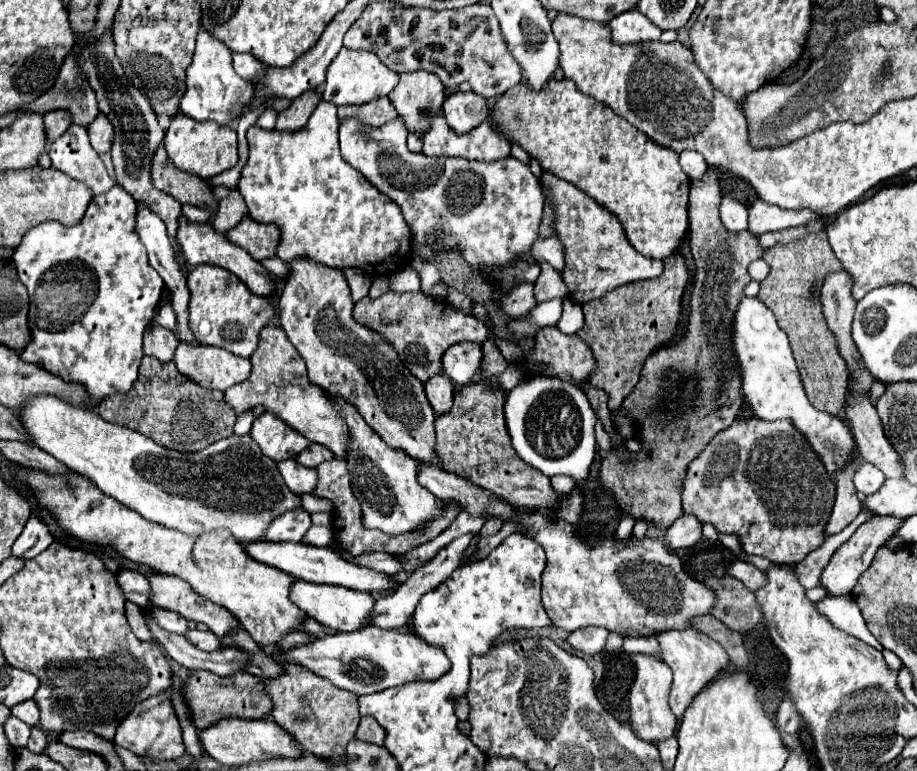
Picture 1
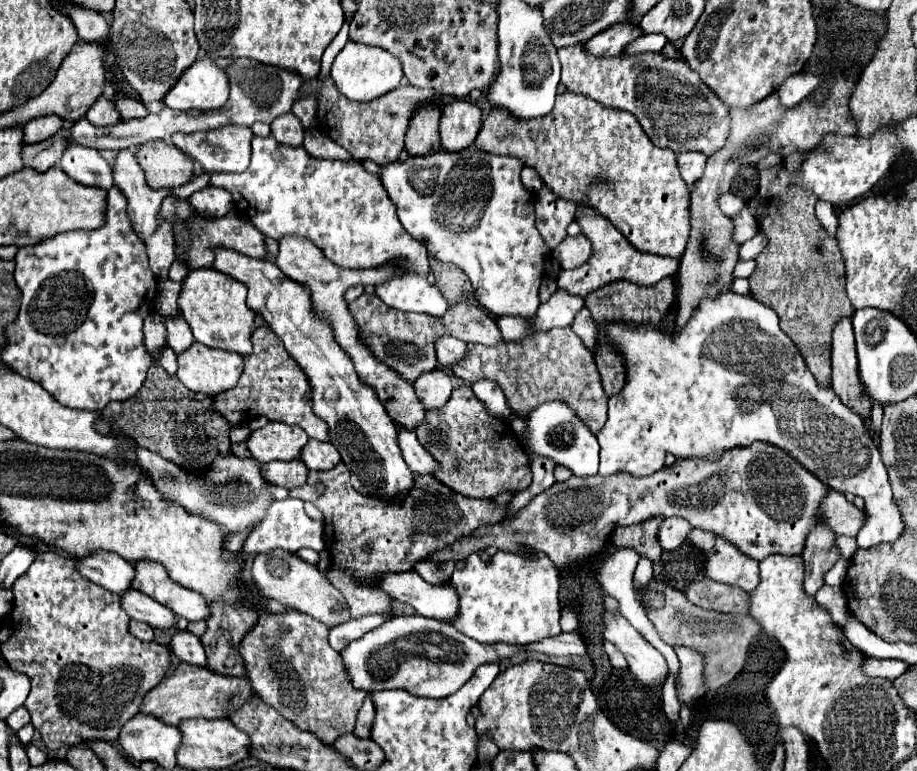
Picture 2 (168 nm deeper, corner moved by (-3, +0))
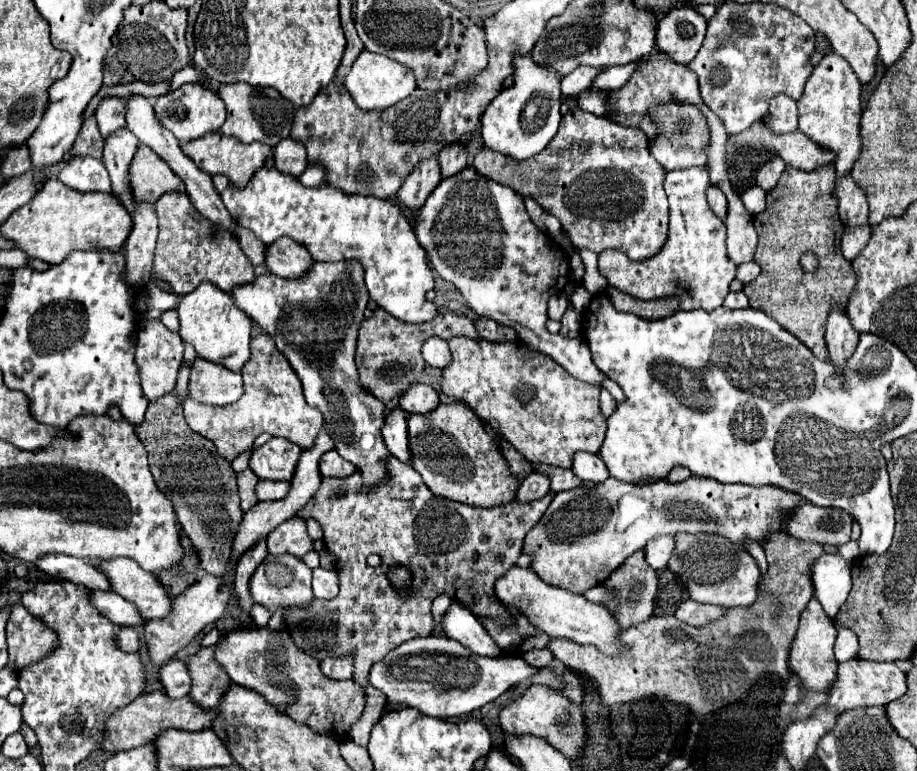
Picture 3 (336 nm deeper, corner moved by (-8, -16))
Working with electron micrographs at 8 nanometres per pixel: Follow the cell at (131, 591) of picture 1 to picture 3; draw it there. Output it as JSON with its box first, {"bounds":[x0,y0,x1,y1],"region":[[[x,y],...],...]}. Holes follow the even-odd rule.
{"bounds":[36,554,112,592],"region":[[[48,554],[40,558],[36,566],[50,578],[60,578],[60,580],[68,580],[74,584],[82,584],[88,590],[102,590],[102,592],[112,590],[108,576],[100,572],[100,568],[96,568],[94,564],[88,564],[80,558],[72,558],[66,554]]]}

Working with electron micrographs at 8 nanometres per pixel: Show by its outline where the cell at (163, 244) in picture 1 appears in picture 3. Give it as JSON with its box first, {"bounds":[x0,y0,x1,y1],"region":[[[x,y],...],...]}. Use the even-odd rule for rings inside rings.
{"bounds":[104,128,138,216],"region":[[[126,128],[114,132],[108,140],[104,140],[104,164],[112,180],[112,194],[124,204],[130,216],[134,216],[138,202],[134,200],[134,192],[130,188],[130,164],[138,148],[136,136]]]}

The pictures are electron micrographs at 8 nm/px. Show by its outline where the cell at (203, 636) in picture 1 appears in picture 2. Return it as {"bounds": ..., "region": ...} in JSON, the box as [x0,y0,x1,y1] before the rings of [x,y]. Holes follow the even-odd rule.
{"bounds":[169,630,205,666],"region":[[[179,630],[173,634],[171,644],[169,644],[171,654],[175,654],[181,662],[195,664],[195,666],[205,666],[205,650],[203,644],[197,636],[193,636],[187,630]]]}

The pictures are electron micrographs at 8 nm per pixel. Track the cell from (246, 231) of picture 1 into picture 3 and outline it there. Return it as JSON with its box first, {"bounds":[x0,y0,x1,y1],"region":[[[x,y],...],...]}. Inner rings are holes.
{"bounds":[152,190,254,296],"region":[[[184,190],[160,196],[160,200],[154,202],[154,210],[158,216],[160,232],[152,270],[164,282],[168,282],[178,296],[186,296],[204,280],[212,282],[224,292],[230,292],[232,286],[248,284],[254,280],[254,266],[240,248],[236,236],[232,236],[230,230],[216,226],[200,216]]]}

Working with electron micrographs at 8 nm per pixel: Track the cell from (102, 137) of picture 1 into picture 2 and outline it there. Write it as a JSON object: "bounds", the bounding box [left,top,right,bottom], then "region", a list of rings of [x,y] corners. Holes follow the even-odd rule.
{"bounds":[85,90,119,126],"region":[[[105,90],[99,100],[91,106],[91,110],[87,110],[85,118],[93,124],[93,126],[111,126],[119,122],[119,112],[115,112],[115,108],[111,108],[111,92]]]}

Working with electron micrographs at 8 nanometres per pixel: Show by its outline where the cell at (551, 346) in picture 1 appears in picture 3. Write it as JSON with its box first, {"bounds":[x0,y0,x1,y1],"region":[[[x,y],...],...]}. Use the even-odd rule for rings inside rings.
{"bounds":[442,336,606,468],"region":[[[464,336],[448,340],[452,362],[444,368],[442,392],[454,398],[462,398],[482,420],[496,428],[526,460],[534,464],[550,464],[560,468],[570,468],[572,456],[578,450],[598,454],[604,434],[606,434],[606,416],[600,410],[600,386],[586,384],[572,374],[568,374],[560,364],[548,358],[542,352],[530,350],[518,342],[486,342],[480,344]]]}

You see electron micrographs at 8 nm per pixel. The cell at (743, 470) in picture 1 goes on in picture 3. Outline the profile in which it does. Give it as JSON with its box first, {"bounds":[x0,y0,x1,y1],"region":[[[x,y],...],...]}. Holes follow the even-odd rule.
{"bounds":[522,476,804,594],"region":[[[690,476],[688,480],[680,484],[672,484],[666,480],[634,486],[624,484],[616,478],[608,478],[602,484],[588,486],[588,488],[574,488],[566,492],[558,492],[544,516],[538,520],[538,524],[526,534],[522,552],[532,554],[530,568],[550,586],[584,594],[586,590],[602,584],[630,554],[644,548],[646,542],[660,534],[676,536],[680,532],[686,534],[718,534],[728,538],[734,546],[744,548],[746,540],[758,542],[764,546],[772,534],[784,532],[784,526],[788,524],[788,516],[796,508],[804,504],[804,498],[796,492],[788,492],[784,488],[776,486],[746,486],[746,484],[720,484],[712,478],[698,478]]]}

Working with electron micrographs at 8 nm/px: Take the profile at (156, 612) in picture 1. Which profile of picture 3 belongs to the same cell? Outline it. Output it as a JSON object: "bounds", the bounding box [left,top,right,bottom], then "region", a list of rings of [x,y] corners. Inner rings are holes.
{"bounds":[90,592,146,628],"region":[[[90,592],[90,596],[96,608],[100,608],[100,612],[104,612],[104,616],[108,616],[108,620],[112,620],[114,624],[130,626],[130,628],[146,624],[136,604],[130,604],[116,592]]]}

